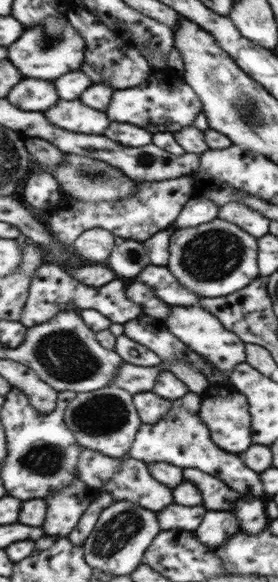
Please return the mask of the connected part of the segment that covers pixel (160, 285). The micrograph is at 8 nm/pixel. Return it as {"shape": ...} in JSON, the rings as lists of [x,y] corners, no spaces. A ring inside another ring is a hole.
{"shape":[[[150,264],[144,267],[140,276],[136,278],[147,284],[154,294],[172,306],[192,306],[199,304],[201,296],[179,284],[177,278],[166,267],[158,267]]]}

